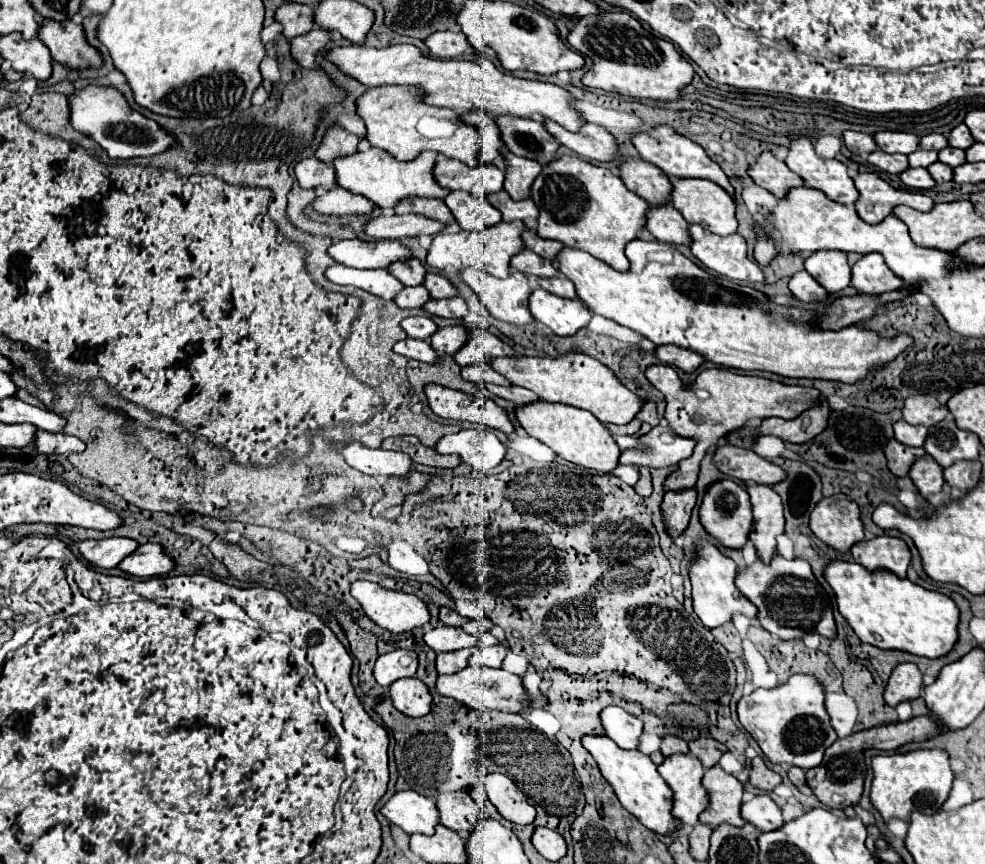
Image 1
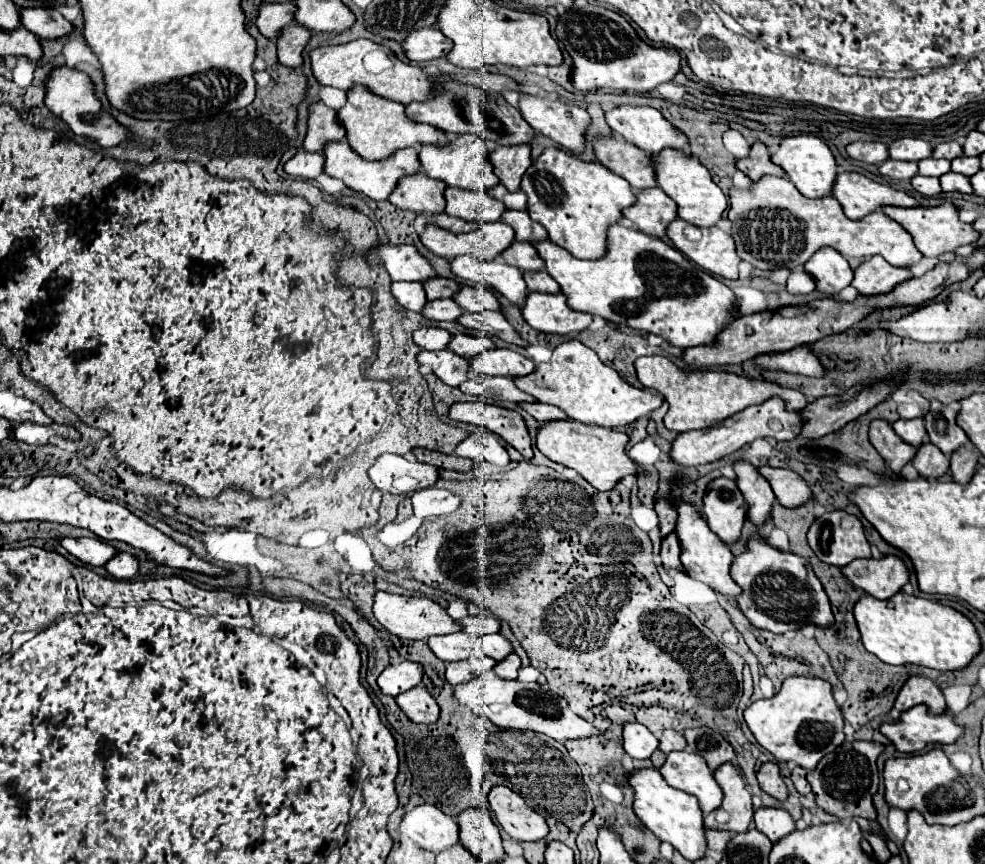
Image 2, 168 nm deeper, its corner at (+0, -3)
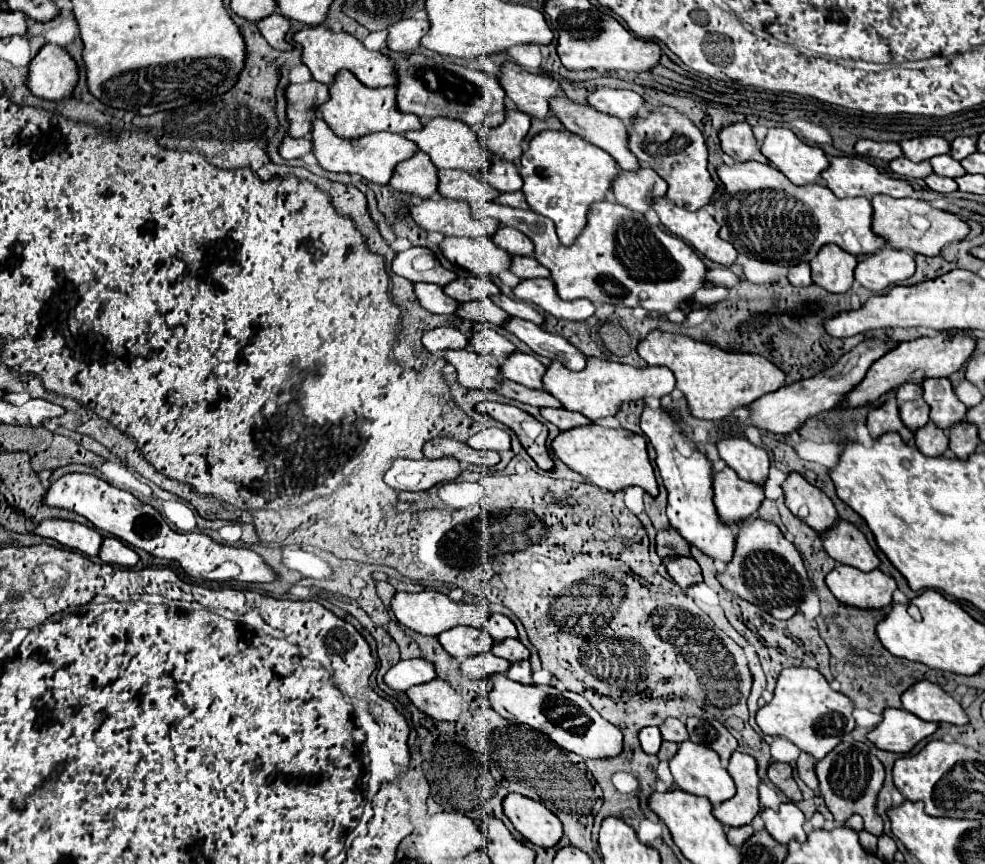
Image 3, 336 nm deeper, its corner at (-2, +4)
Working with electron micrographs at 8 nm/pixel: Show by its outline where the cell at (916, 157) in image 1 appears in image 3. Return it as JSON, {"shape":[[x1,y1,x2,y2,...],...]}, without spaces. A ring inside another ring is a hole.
{"shape":[[937,155,937,157,931,157,929,159,933,171,937,175,943,175,943,177,959,177,959,175,965,175,965,169,961,167,959,161,955,161,953,157,949,155]]}

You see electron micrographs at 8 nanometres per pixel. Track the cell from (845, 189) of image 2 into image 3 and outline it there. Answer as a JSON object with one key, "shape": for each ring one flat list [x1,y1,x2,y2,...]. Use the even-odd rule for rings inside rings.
{"shape":[[835,157,821,175,827,187,839,197,913,197,913,187,903,179,881,175,873,165,859,157]]}

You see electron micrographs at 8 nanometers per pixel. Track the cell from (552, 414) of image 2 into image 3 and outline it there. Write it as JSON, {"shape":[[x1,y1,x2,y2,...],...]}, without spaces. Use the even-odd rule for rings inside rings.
{"shape":[[541,407,541,417,547,419,549,423,553,423,555,427,559,427,561,431,565,429,573,429,573,427,579,427,579,425,587,425,589,419,581,413,575,413,575,411,569,411,565,407,561,409,553,409,553,407]]}

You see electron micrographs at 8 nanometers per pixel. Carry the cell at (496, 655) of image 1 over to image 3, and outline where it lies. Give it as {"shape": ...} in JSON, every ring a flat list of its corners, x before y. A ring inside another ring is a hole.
{"shape":[[521,659,521,661,511,663,511,667,509,667,509,671,507,671,507,677,513,679,513,681,519,681,519,683,533,683,533,681,531,681,529,661,527,661,527,659]]}

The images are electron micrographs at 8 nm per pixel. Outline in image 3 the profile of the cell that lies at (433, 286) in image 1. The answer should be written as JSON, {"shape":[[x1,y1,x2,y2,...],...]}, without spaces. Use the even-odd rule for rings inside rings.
{"shape":[[493,295,491,301,493,301,497,307,501,307,503,311,507,311,509,315,513,315,513,317,529,319,529,321,533,321,533,323,537,323,537,325,541,325,541,321,543,321,541,313,537,313,535,307,529,305,529,303,515,301,515,299,509,299,509,297,505,297,505,295]]}

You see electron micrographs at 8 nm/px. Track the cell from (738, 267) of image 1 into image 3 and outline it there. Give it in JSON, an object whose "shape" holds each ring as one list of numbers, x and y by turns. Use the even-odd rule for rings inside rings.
{"shape":[[667,199,655,201,653,209,657,211,661,223,669,233,683,239,707,259,725,267,731,267,737,261,735,247,719,237,719,225,709,213,709,209,677,209,677,205]]}

